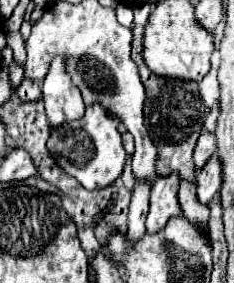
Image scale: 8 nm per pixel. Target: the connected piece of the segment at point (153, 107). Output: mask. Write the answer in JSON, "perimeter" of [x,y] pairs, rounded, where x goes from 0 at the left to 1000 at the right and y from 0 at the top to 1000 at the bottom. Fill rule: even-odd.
{"perimeter":[[[568,92],[568,148],[560,148],[560,205],[594,233],[603,283],[628,325],[611,403],[628,466],[645,502],[671,523],[671,615],[731,615],[756,608],[791,636],[833,636],[833,587],[825,587],[825,523],[842,509],[868,424],[876,424],[876,367],[850,339],[842,290],[765,283],[765,276],[688,276],[662,269],[628,226],[611,219],[611,92]]]}

